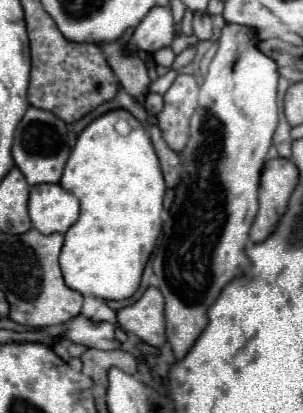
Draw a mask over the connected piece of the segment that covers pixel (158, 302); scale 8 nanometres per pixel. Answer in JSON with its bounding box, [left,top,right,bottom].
[117,287,165,347]

